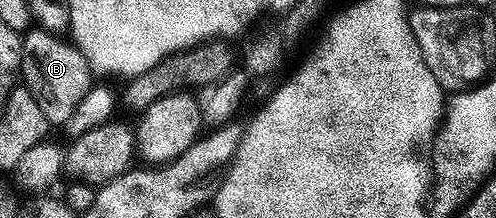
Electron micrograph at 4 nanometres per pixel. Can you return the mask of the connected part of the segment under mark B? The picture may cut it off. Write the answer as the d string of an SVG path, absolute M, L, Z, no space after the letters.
M30 29L24 32L21 44L20 78L23 80L23 86L31 93L31 97L35 97L35 101L39 101L39 109L43 109L43 117L47 117L50 125L64 125L95 83L94 72L90 71L89 62L83 57L80 49L72 42L64 43L61 39L64 38L52 31Z

